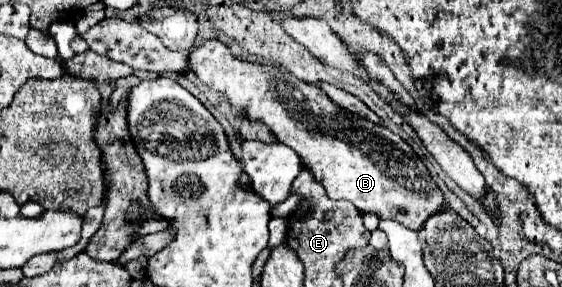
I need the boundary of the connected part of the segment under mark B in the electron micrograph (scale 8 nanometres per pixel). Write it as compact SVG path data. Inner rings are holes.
M207 38L201 46L197 46L189 54L187 66L199 76L201 82L205 82L211 90L223 94L229 104L237 106L243 118L251 122L263 122L271 128L277 142L293 148L301 164L315 176L317 182L325 186L325 192L331 200L349 200L361 212L373 212L379 218L397 220L411 230L419 230L427 216L447 208L441 190L433 184L429 176L427 166L401 136L397 136L385 126L379 128L377 124L359 118L357 114L349 114L347 120L347 112L341 106L335 106L335 102L331 102L331 98L327 98L327 94L319 86L299 80L281 66L241 60L233 56L231 48L219 38Z

